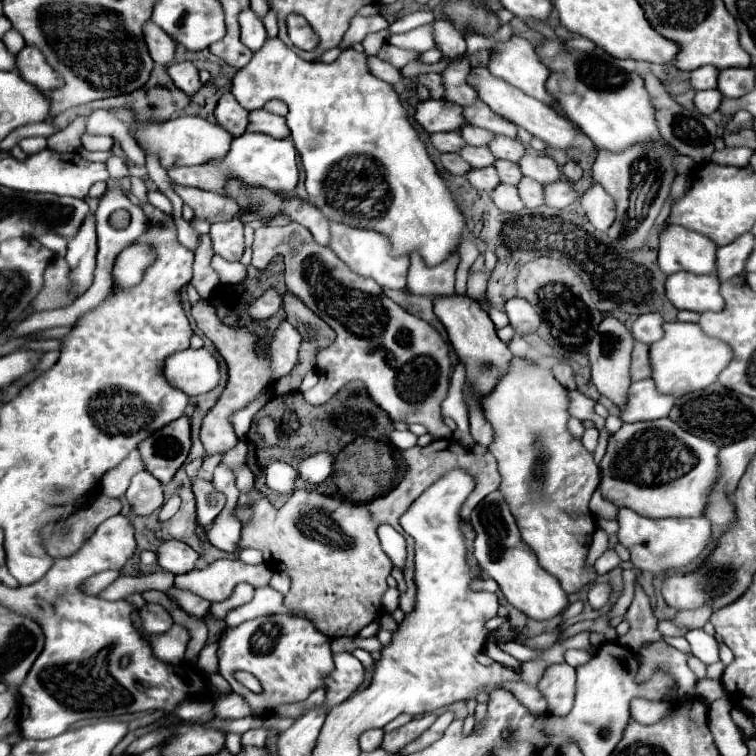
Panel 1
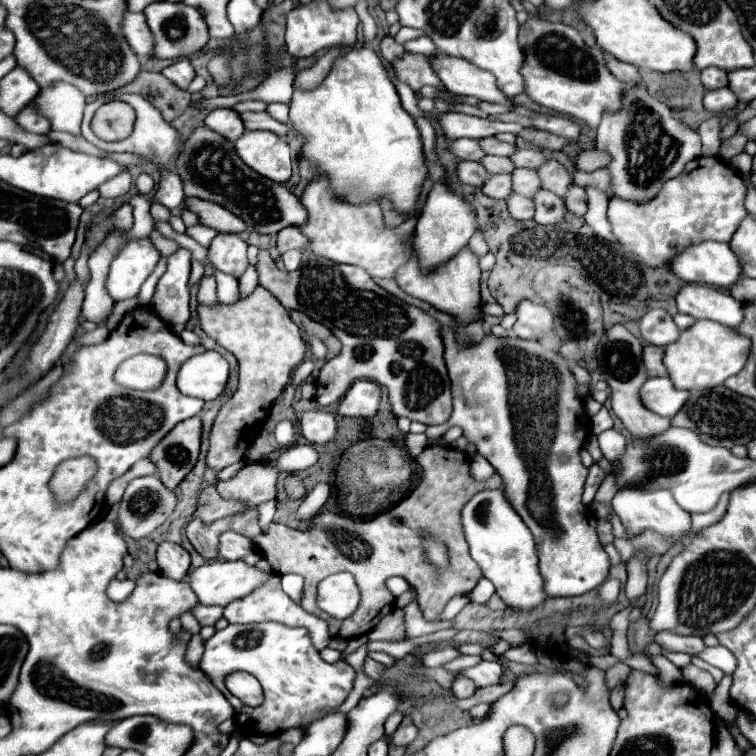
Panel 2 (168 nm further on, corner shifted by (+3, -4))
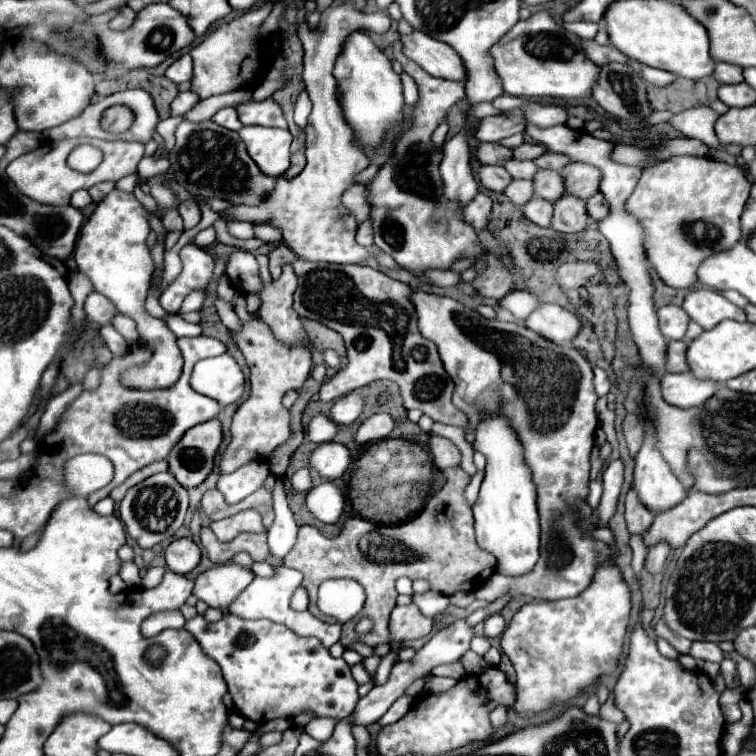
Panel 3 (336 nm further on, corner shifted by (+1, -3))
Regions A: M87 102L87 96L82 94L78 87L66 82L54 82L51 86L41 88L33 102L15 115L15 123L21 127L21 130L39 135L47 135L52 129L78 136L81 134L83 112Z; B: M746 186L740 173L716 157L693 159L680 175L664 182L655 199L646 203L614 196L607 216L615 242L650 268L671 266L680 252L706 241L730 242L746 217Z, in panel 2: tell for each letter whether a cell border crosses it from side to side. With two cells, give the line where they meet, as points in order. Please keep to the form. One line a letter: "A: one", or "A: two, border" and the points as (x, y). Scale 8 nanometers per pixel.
A: two, border (34, 102), (35, 108), (49, 120), (51, 128)
B: one

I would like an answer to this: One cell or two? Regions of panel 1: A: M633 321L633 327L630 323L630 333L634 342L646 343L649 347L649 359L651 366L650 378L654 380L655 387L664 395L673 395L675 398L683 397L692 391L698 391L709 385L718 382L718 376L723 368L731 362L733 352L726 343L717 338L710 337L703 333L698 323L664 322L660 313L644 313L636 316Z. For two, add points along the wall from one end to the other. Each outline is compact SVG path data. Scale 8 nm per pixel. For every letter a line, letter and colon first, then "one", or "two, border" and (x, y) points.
A: two, border (664, 322), (661, 325), (662, 336), (650, 346)

